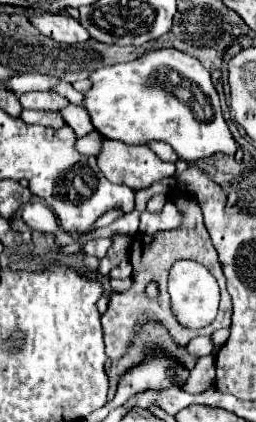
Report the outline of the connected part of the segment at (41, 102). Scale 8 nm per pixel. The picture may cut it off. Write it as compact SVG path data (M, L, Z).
M29 92L29 94L21 94L19 100L21 100L23 108L29 108L29 110L51 110L51 112L63 110L69 104L69 100L59 96L57 92Z

